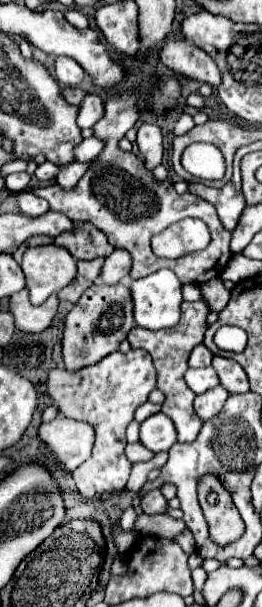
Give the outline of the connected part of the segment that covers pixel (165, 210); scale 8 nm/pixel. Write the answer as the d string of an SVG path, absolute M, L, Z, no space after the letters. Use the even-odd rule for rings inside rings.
M136 89L112 93L108 97L106 115L94 125L94 135L106 141L106 149L90 165L88 173L80 179L80 185L76 185L76 189L72 193L64 193L58 185L36 187L36 189L32 189L32 193L46 199L52 209L60 209L72 219L94 223L98 229L102 229L106 233L112 247L130 251L132 261L134 261L132 271L130 271L132 279L140 279L162 267L168 267L178 275L178 279L182 283L198 283L198 285L206 283L206 281L218 277L232 257L230 231L226 231L222 227L214 205L210 205L208 201L204 201L198 195L192 195L188 191L184 195L178 195L174 191L174 185L168 179L156 181L152 171L146 169L146 165L140 157L118 149L118 141L124 137L124 133L128 129L134 127L134 123L138 119L138 113L140 113L138 101L140 101L140 95ZM186 217L202 219L212 233L212 243L202 253L194 253L194 259L176 259L176 261L158 259L150 249L150 239L156 233L162 233L172 223L186 219Z

